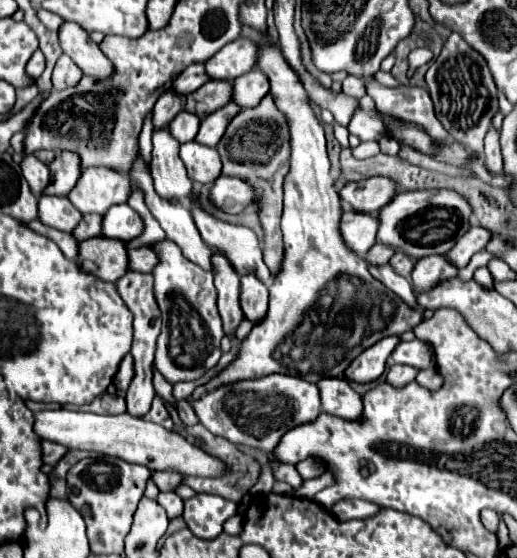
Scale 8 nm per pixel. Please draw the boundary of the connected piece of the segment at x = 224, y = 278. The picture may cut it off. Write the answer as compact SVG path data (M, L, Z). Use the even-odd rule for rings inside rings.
M215 253L213 255L215 269L215 289L217 289L217 309L223 319L225 335L233 335L241 321L245 319L239 307L239 275L233 271L229 261Z

